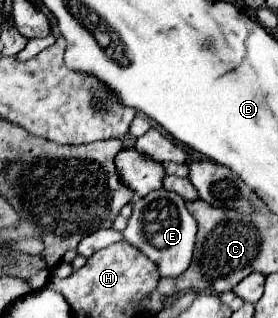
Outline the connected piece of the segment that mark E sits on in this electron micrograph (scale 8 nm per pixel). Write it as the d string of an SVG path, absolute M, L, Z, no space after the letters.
M158 189L134 203L128 227L122 231L124 239L138 247L150 261L158 265L160 277L180 277L190 261L196 241L196 221L188 213L184 199L172 191Z

